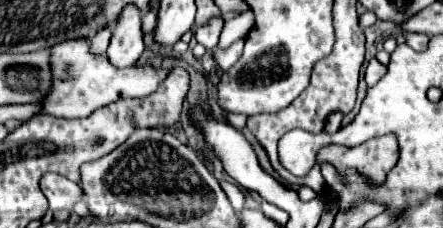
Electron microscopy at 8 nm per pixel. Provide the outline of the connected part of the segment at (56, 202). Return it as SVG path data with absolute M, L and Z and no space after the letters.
M45 174L41 178L41 190L47 196L51 210L71 210L83 200L83 188L57 174Z

